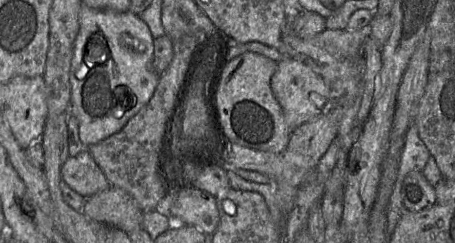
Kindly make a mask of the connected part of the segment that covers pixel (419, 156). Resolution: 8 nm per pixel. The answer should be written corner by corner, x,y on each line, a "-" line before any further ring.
412,121
405,136
405,145
397,174
397,180
401,180
401,185
411,171
423,171
429,157
430,152
420,138
417,126

